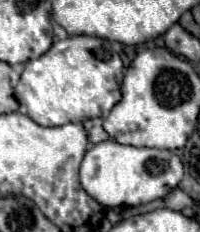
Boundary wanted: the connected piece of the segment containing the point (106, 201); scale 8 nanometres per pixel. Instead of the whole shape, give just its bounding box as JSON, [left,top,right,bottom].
[81,139,183,207]

